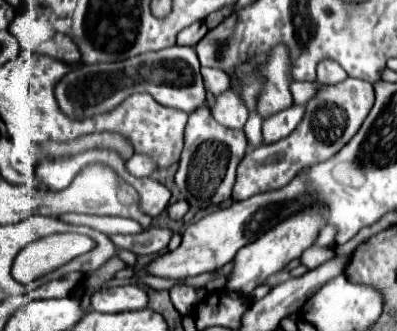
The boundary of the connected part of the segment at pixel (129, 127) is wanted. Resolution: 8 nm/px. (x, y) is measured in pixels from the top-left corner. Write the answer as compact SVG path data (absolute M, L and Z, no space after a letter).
M145 93L131 95L113 111L90 118L90 123L95 123L97 131L111 131L125 137L133 145L135 153L149 155L157 165L157 169L165 169L179 161L181 145L183 145L183 111L163 107Z

